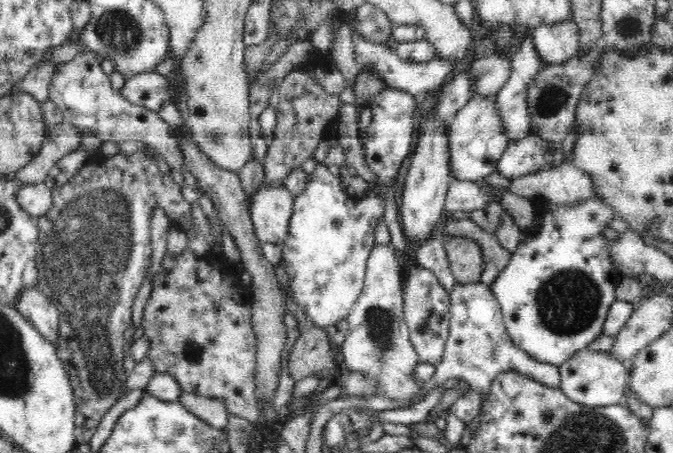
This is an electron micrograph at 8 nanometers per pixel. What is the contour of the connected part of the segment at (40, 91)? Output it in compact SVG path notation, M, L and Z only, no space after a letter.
M46 56L15 84L14 93L26 93L32 95L32 98L38 100L38 103L45 103L49 100L50 82L55 72L56 68L51 58Z

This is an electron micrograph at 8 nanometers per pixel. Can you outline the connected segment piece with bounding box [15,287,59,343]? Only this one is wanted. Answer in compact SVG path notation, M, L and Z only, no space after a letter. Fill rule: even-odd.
M37 287L23 290L16 299L15 308L35 326L44 338L53 343L57 342L59 312Z

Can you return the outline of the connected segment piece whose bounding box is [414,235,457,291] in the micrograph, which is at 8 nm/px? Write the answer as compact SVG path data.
M437 235L425 241L414 252L414 258L419 266L431 270L447 291L452 290L452 287L457 283L452 271L450 271L450 261L448 261L443 240Z

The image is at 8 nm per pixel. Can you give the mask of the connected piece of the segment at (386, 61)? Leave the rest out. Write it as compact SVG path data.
M353 31L352 41L354 45L354 56L358 75L360 72L373 72L385 82L388 89L396 89L420 98L426 93L440 90L444 85L444 80L452 74L453 60L445 60L434 56L430 62L408 62L402 60L394 51L382 43L368 41L366 38L359 36Z

